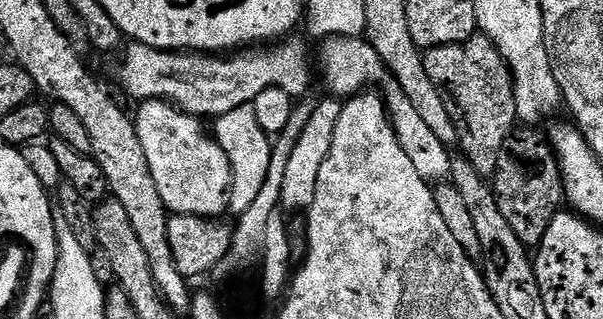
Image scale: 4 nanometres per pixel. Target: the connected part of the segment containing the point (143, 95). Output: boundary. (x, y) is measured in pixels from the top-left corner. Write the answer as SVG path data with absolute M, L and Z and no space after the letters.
M131 42L129 48L131 51L128 52L127 59L124 60L123 67L119 70L120 84L140 103L162 99L200 120L207 120L207 118L214 120L225 112L233 112L233 108L250 106L255 98L261 96L261 92L265 92L267 88L285 91L293 100L299 100L310 93L309 58L303 54L299 46L283 46L280 50L273 51L272 54L262 54L259 51L262 49L255 48L250 51L252 54L248 58L239 58L243 56L192 56L187 52L158 50L140 42Z

